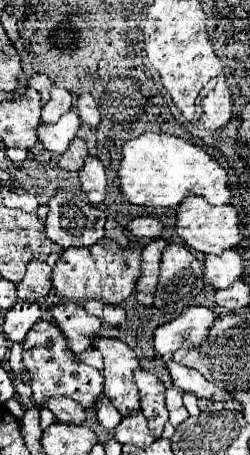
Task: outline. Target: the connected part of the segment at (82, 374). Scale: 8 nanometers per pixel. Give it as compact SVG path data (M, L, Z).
M39 320L33 324L33 328L27 332L23 342L23 364L31 374L31 388L33 388L33 400L43 406L47 398L73 398L83 408L95 406L95 402L101 398L103 392L103 376L99 370L89 368L85 364L77 364L73 360L73 352L69 350L61 330L47 320Z

